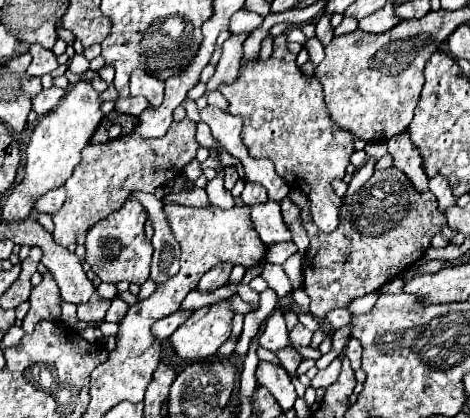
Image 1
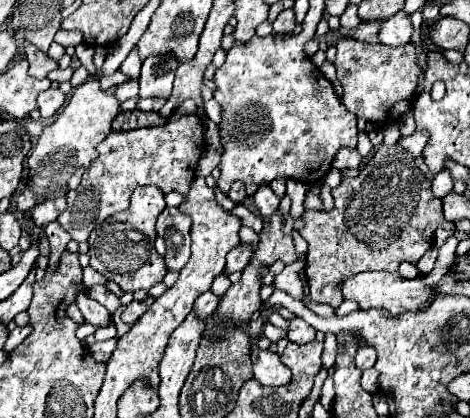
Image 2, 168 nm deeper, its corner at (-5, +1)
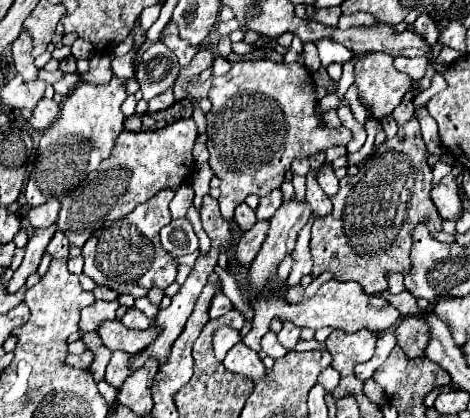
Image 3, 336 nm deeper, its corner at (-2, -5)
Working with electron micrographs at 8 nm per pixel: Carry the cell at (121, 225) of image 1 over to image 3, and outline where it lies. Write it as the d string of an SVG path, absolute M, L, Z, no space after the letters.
M168 188L156 194L146 204L140 204L132 214L112 222L108 228L94 232L82 246L84 274L98 286L108 286L118 294L132 294L134 298L146 296L150 288L166 288L176 280L178 262L160 244L160 228L166 226L172 216L168 210L174 192Z

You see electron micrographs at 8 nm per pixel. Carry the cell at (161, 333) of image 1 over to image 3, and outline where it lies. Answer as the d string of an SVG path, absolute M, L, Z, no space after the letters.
M220 292L220 294L216 294L214 300L212 300L212 306L210 306L210 318L220 318L220 316L224 316L224 314L230 312L230 310L232 310L232 302Z

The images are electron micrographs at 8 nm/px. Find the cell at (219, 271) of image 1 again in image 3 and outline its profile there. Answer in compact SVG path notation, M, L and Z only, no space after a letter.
M258 220L258 222L252 226L252 230L244 232L244 236L240 238L240 242L238 242L238 246L236 246L236 260L238 260L238 264L242 264L242 266L252 264L252 260L256 258L258 250L262 248L262 244L264 244L264 240L266 240L268 226L270 226L268 220Z

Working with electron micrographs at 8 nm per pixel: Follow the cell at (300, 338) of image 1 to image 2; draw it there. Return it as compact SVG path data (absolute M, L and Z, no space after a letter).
M295 318L287 328L287 338L295 344L309 344L315 340L315 328L303 318Z

